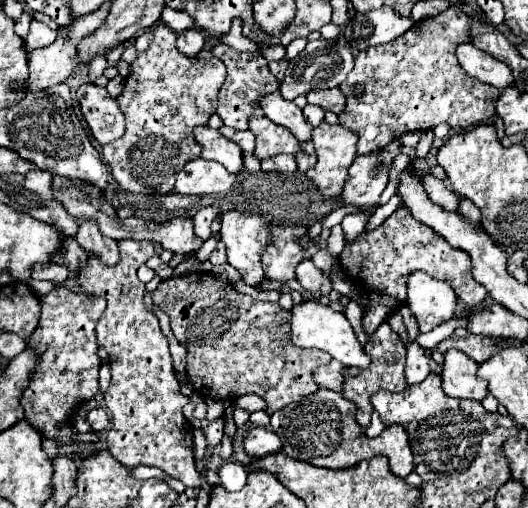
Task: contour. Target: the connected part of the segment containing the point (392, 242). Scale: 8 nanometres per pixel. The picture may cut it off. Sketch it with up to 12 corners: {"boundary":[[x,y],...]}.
{"boundary":[[400,206],[338,260],[368,300],[364,334],[406,304],[408,274],[488,294],[468,252]]}

